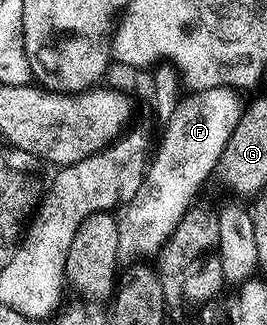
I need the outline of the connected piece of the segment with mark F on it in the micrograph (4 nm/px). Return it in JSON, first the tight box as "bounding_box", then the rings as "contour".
{"bounding_box":[119,89,242,254],"contour":[[[207,89],[201,93],[189,92],[181,100],[180,105],[170,117],[163,122],[164,134],[160,137],[160,146],[155,146],[154,156],[144,174],[142,187],[134,195],[132,201],[123,206],[124,217],[119,218],[120,248],[128,251],[131,247],[136,253],[159,254],[160,248],[170,239],[184,214],[189,212],[192,196],[208,181],[208,176],[221,162],[228,148],[228,140],[232,138],[234,127],[238,127],[238,119],[242,112],[241,94],[235,89]]]}

